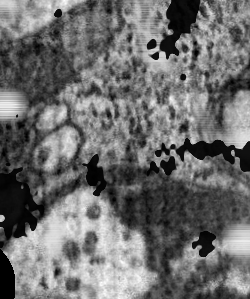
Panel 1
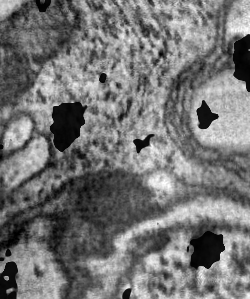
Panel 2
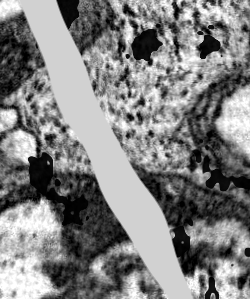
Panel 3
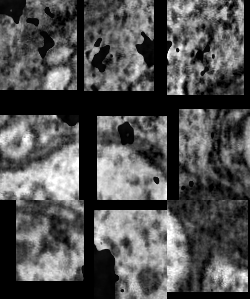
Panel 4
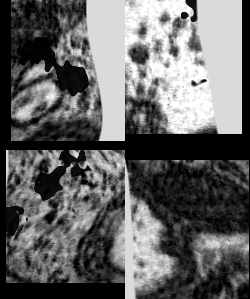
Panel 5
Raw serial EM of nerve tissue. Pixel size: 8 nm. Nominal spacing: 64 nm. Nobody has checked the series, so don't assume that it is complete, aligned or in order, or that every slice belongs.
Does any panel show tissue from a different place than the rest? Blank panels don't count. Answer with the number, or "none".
none

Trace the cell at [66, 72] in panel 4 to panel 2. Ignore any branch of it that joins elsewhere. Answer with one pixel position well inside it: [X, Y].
[11, 171]

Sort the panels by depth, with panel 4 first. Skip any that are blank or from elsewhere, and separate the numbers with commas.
4, 5, 1, 3, 2

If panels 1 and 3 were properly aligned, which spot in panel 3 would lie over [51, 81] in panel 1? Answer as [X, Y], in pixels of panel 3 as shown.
[7, 77]

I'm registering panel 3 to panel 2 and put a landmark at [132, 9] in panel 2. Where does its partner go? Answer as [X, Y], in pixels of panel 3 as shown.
[159, 16]

